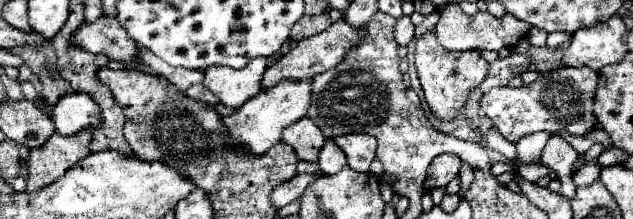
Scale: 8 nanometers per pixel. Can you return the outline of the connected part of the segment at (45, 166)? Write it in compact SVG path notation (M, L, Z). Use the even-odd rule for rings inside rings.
M80 130L80 134L72 134L70 138L54 132L42 146L30 150L26 190L34 192L58 180L68 168L90 154L90 140L92 130Z

